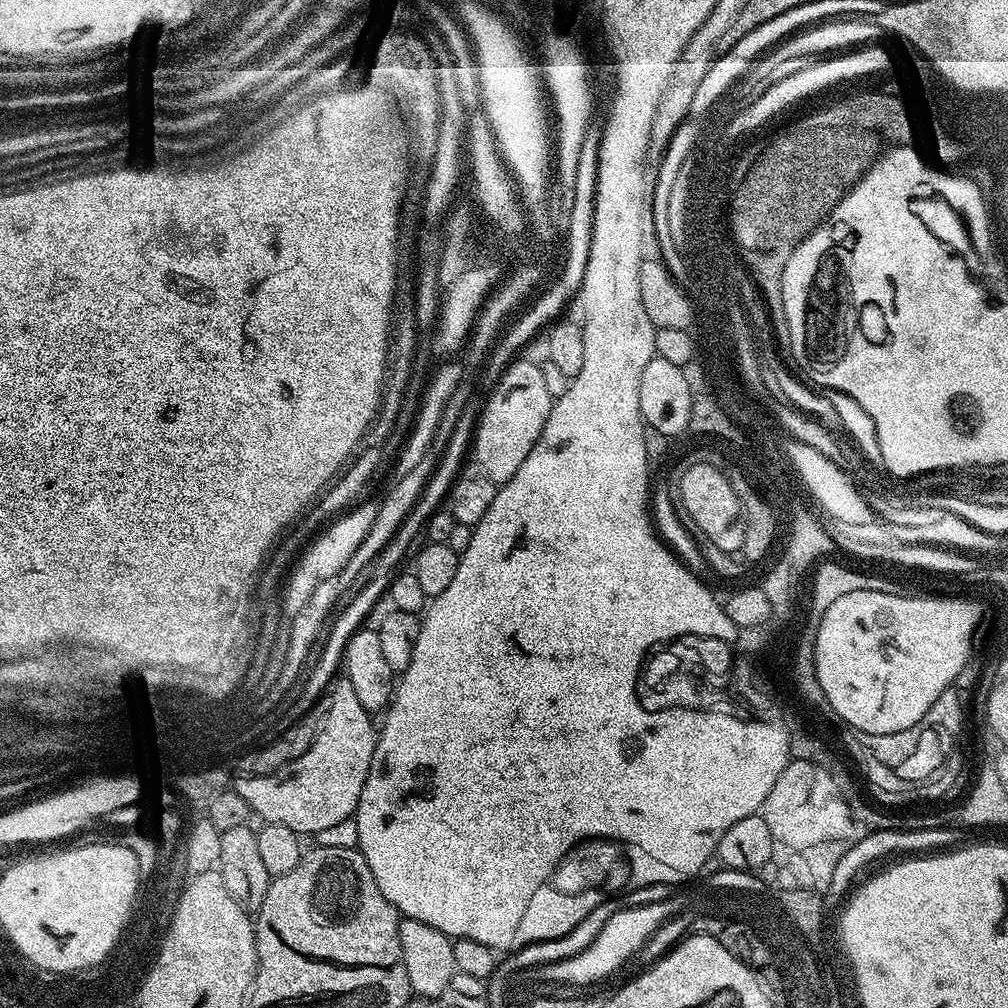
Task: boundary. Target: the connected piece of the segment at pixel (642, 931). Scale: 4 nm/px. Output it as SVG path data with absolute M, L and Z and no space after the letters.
M673 894L666 901L654 902L650 905L634 906L633 909L619 910L614 914L606 926L599 931L594 942L581 953L562 961L554 961L556 968L552 968L552 984L568 986L571 980L596 980L615 976L620 968L636 951L638 953L645 944L668 920L677 914L683 913L686 902L679 894Z

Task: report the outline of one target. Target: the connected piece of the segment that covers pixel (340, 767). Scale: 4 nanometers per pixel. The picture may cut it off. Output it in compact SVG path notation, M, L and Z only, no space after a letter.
M340 678L331 685L328 700L328 713L324 716L324 729L317 731L312 737L312 743L299 753L297 760L287 761L286 769L281 777L270 780L246 780L239 784L240 792L247 796L246 802L252 810L262 814L266 824L281 824L290 826L290 830L301 834L315 834L327 830L329 826L338 826L338 822L349 819L355 813L362 786L366 786L366 774L370 770L370 762L374 758L377 725L372 725L373 717L358 702L354 695L354 686L346 678Z

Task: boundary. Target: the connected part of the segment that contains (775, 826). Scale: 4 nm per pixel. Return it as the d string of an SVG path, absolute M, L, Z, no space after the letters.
M791 759L784 767L760 811L773 841L797 852L801 846L840 836L848 830L848 822L854 818L851 805L848 806L834 792L834 784L828 772L825 766L795 759Z

